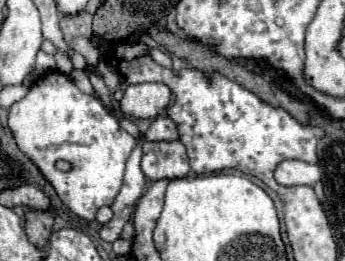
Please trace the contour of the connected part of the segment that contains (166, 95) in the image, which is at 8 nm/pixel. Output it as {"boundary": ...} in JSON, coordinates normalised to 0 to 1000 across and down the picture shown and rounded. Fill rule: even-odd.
{"boundary":[[[406,318],[371,326],[348,387],[359,441],[383,448],[383,425],[475,425],[493,395],[493,341],[475,318]]]}

